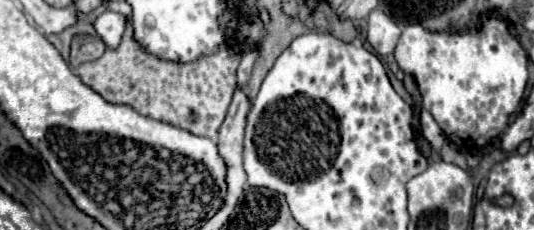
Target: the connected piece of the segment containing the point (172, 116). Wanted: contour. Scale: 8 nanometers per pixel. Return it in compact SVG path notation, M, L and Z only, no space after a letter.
M127 28L117 50L105 50L99 60L83 62L75 68L75 72L83 84L113 104L127 104L141 116L183 128L203 138L213 138L227 116L231 96L237 88L235 70L239 60L241 54L233 56L229 48L221 48L217 54L199 58L191 64L163 62L151 54L145 54L131 38L131 30Z

